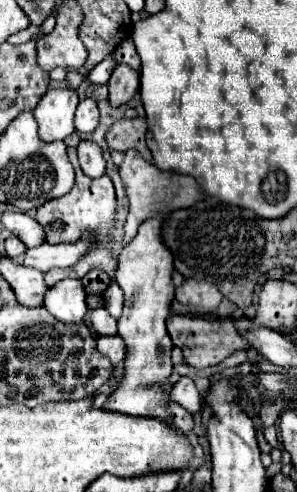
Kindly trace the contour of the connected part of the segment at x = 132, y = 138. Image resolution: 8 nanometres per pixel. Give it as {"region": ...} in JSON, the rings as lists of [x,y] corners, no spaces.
{"region":[[[142,117],[116,121],[106,133],[106,141],[108,141],[108,147],[114,151],[124,153],[128,149],[136,149],[138,153],[148,157],[148,161],[152,161],[150,149],[146,147],[146,119]]]}

